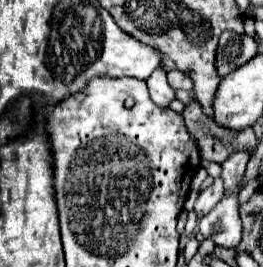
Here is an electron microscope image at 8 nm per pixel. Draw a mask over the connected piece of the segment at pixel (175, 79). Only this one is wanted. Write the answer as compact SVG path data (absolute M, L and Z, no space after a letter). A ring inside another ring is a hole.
M167 71L167 81L173 89L185 89L185 91L191 91L193 89L193 81L191 77L187 77L187 73L181 73L181 71Z

